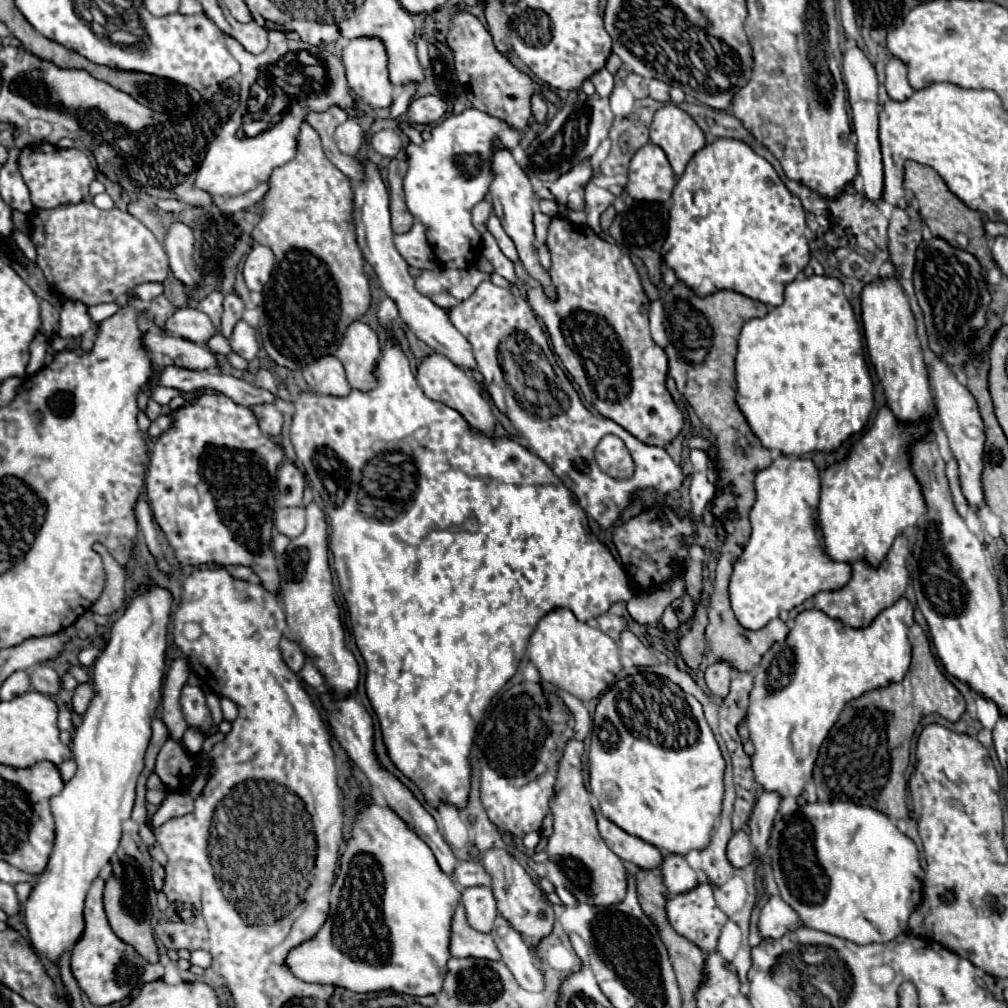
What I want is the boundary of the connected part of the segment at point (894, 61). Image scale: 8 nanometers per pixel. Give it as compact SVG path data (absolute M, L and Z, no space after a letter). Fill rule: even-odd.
M890 58L888 60L884 86L886 86L888 96L894 102L904 102L904 100L908 100L914 94L912 86L908 84L908 78L906 78L906 66L898 58Z

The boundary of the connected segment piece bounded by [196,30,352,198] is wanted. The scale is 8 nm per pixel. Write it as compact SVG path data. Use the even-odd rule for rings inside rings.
M278 30L272 32L272 42L268 44L268 48L256 56L244 50L244 46L238 40L230 38L228 34L224 34L224 40L230 54L242 66L240 72L242 100L238 110L222 126L220 134L210 144L210 150L206 152L206 158L196 174L196 186L214 198L242 196L258 188L262 182L266 182L274 168L292 160L296 154L298 128L310 110L326 110L326 106L332 104L338 104L342 108L352 106L344 66L336 54L320 50L318 46L310 46L306 42L292 42L284 36L284 32ZM254 84L272 90L274 100L278 98L278 112L266 130L262 130L256 136L246 136L242 130L244 122L242 112L248 112L248 98Z

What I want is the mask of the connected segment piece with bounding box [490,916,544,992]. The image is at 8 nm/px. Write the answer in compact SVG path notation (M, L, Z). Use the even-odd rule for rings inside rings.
M498 916L494 920L494 928L492 928L490 936L494 938L494 942L502 954L502 960L506 962L506 966L510 968L510 972L514 974L518 984L530 992L540 992L544 988L544 978L542 978L542 974L534 962L534 956L532 956L530 948L526 946L522 934L516 932L506 918Z

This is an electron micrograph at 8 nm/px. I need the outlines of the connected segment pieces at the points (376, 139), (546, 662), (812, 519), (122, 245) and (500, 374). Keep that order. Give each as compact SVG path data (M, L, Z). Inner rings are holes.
M380 130L380 132L372 134L370 144L378 154L388 156L388 158L394 158L398 154L398 150L402 148L402 140L394 130Z
M566 608L552 610L540 618L528 640L528 658L546 682L554 682L554 686L584 702L598 698L608 686L612 686L614 676L622 668L618 644L598 628L590 628L586 622L580 622L572 610Z
M778 456L768 468L760 470L754 480L756 502L750 510L752 534L748 544L744 546L742 556L734 562L734 572L730 576L730 604L736 620L746 630L760 630L770 620L778 618L780 612L792 610L806 600L814 598L818 592L834 592L848 584L850 580L850 564L832 562L824 554L822 532L818 528L818 494L820 494L820 476L816 466L810 460L798 456Z
M78 202L74 206L60 206L58 210L34 210L30 216L32 242L38 250L38 266L44 272L52 290L68 300L94 306L100 302L116 302L122 294L146 282L164 282L168 272L168 256L164 246L154 234L138 222L132 214L114 210L100 210L90 202Z
M488 280L482 282L468 300L454 306L448 316L456 330L472 344L478 372L484 376L486 390L498 410L508 416L514 428L526 438L528 450L540 456L562 484L576 494L580 506L598 528L612 528L632 504L632 494L638 490L654 488L664 496L680 490L684 474L664 448L648 446L614 420L596 416L584 408L572 382L556 364L556 356L548 346L548 336L526 298L516 298ZM606 434L616 434L626 442L636 464L634 478L618 482L600 472L594 460L594 448Z

